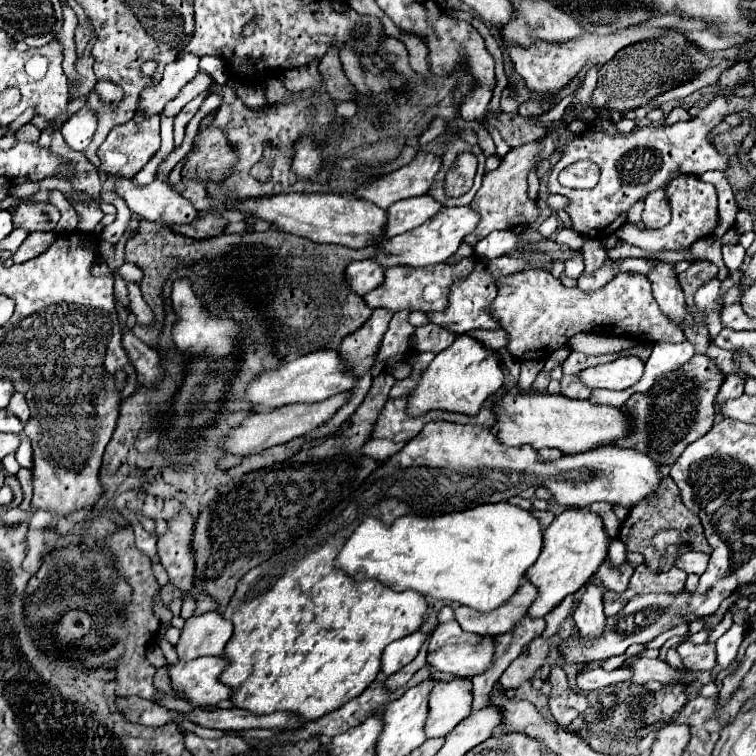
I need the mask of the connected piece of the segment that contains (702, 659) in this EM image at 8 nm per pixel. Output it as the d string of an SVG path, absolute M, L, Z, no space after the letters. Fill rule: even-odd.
M681 642L677 646L677 652L685 664L687 670L691 672L701 672L701 670L713 670L715 668L715 644L691 644L691 642Z

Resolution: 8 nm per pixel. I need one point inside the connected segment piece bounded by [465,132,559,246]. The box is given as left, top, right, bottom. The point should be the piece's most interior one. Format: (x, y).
(502, 202)

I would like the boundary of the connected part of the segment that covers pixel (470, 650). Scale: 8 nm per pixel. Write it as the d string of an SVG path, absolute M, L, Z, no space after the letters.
M485 636L483 642L477 646L471 646L467 642L441 646L439 650L427 656L427 662L439 672L473 678L489 668L491 658L493 658L493 638Z

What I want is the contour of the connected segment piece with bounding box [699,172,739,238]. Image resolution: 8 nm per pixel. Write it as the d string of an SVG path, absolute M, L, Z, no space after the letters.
M703 172L699 176L703 182L711 182L717 190L719 226L715 228L715 236L721 238L733 224L735 224L735 216L737 216L737 202L731 190L731 184L727 182L723 172Z

